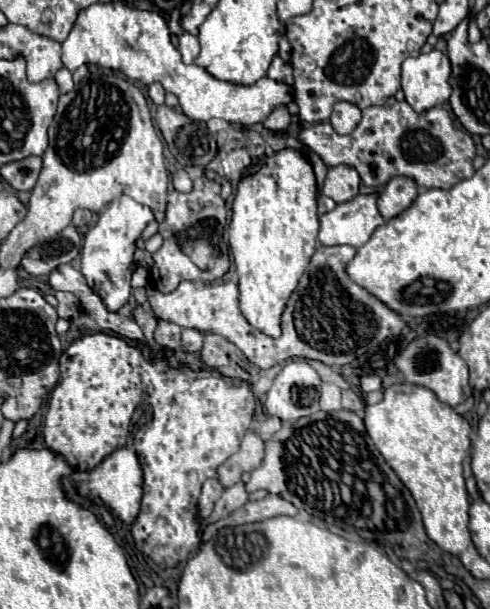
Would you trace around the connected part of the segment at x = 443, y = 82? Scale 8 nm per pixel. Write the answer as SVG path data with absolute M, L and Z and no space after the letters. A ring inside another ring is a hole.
M438 49L408 57L402 63L402 91L416 113L424 113L450 99L450 59Z

